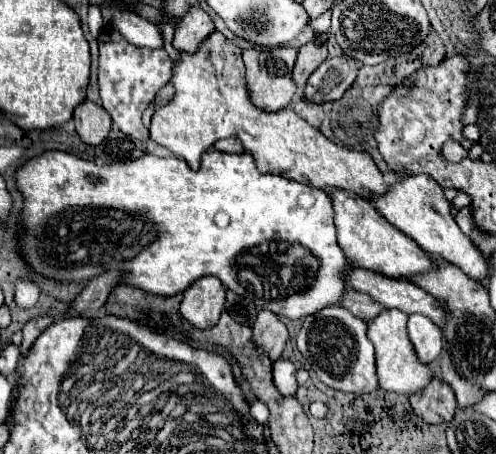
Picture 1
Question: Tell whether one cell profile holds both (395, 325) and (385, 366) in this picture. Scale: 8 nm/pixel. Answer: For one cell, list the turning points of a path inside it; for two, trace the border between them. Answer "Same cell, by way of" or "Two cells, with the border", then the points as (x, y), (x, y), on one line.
Same cell, by way of (392, 346)

